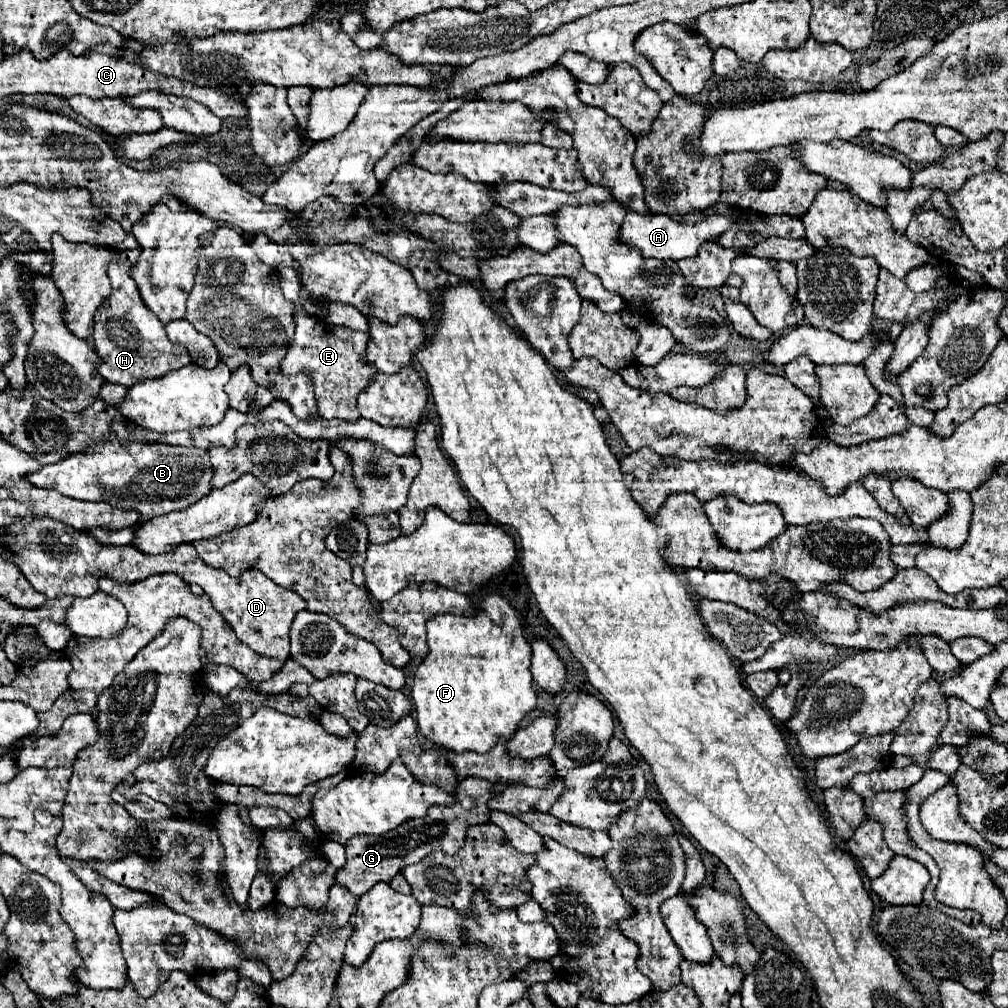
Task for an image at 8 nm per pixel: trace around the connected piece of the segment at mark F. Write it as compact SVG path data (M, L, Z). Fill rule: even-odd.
M488 594L478 604L476 616L440 614L428 624L428 656L416 668L412 700L416 706L416 722L422 736L434 746L448 752L490 752L498 738L514 738L520 722L536 708L536 692L530 674L530 644L522 634L516 610L500 594Z

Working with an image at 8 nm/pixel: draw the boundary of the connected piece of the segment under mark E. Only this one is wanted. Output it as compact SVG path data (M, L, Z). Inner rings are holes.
M296 310L296 334L288 346L288 360L282 360L280 370L284 376L308 374L312 378L316 406L322 418L356 422L360 418L356 398L368 388L378 372L364 358L368 342L370 336L364 332L354 332L346 326L328 326L312 316L306 316L302 310Z

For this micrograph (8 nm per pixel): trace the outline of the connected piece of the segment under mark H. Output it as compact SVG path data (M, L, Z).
M118 258L118 262L108 264L106 274L112 282L112 294L104 302L104 308L98 308L94 316L94 350L102 358L100 374L112 382L122 386L134 386L148 378L162 378L170 370L178 370L190 364L190 356L182 346L174 346L164 332L162 322L142 302L138 294L138 286L130 278L130 262L128 258Z

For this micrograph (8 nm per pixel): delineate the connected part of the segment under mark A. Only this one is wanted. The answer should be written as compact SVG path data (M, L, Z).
M628 212L620 232L618 232L618 242L638 248L642 252L644 258L658 258L658 260L680 260L680 258L690 258L698 252L698 246L702 242L714 242L718 238L718 234L722 234L728 228L738 226L736 222L732 222L726 216L720 214L712 214L710 218L706 218L704 222L698 222L694 226L688 224L680 224L676 220L672 220L670 216L660 216L660 214L652 214L652 216L640 216L634 212Z

